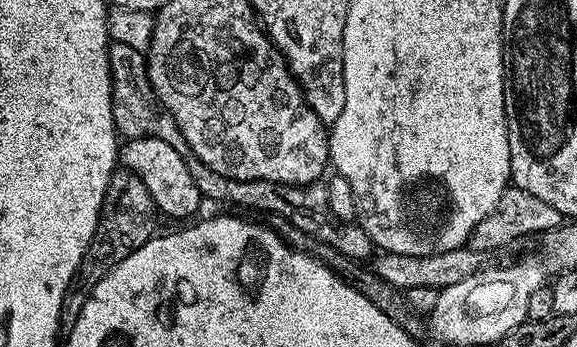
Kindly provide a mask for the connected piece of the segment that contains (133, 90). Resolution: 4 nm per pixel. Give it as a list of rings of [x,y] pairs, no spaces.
[[[113,42],[110,47],[112,63],[112,116],[116,119],[116,130],[125,140],[157,138],[166,141],[182,156],[189,154],[186,137],[178,129],[174,117],[160,106],[152,82],[148,79],[145,56],[125,43]]]

